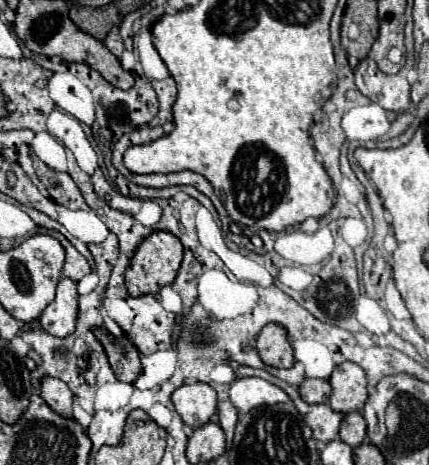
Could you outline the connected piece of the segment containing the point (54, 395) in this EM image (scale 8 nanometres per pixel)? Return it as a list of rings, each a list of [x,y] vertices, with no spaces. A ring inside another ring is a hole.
[[[44,377],[40,385],[42,399],[60,415],[72,417],[72,391],[62,379],[56,377]]]

